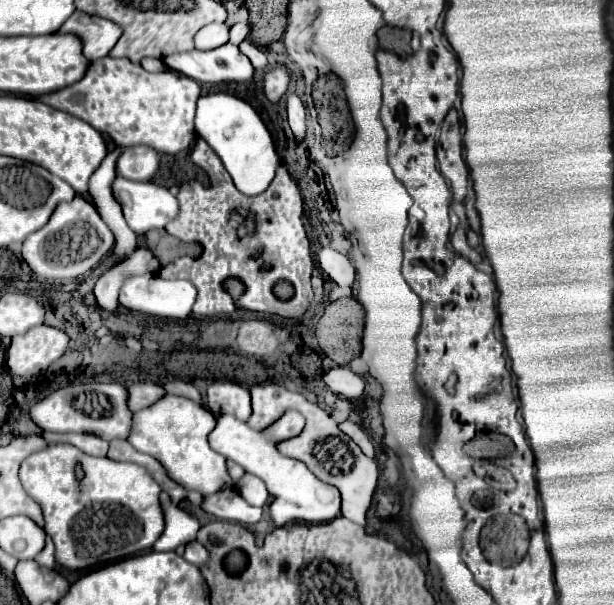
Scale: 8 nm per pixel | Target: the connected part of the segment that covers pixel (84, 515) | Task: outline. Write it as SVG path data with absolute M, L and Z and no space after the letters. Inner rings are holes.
M47 444L47 448L29 454L19 468L19 480L25 492L41 506L45 518L45 532L53 538L55 560L61 568L85 570L119 562L143 550L151 550L161 536L165 522L159 506L159 484L137 464L113 462L109 458L93 458L79 452L71 444ZM77 464L83 476L77 472Z

